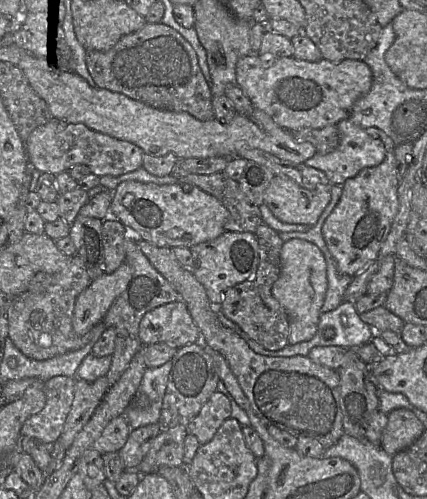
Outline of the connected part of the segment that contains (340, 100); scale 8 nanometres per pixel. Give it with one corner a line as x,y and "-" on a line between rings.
251,53
241,57
236,64
236,84
253,106
288,131
337,125
350,115
353,104
369,92
372,80
370,67
354,59
309,62
293,56
263,58

